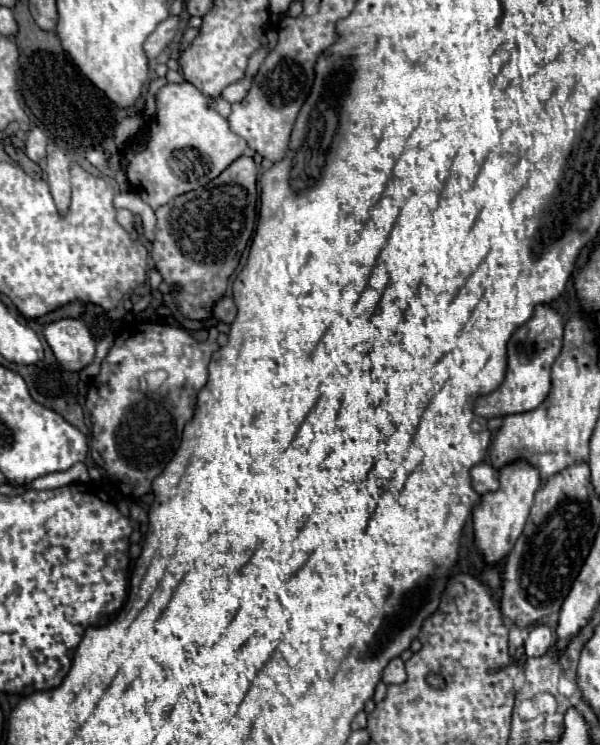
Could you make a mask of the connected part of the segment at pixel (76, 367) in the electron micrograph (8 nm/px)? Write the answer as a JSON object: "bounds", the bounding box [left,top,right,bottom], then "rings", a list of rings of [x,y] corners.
{"bounds":[44,319,96,371],"rings":[[[62,319],[44,329],[58,363],[68,371],[82,371],[94,359],[96,341],[80,319]]]}

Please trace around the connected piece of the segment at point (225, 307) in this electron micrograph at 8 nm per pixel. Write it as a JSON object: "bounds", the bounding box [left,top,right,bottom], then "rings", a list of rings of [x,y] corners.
{"bounds":[214,297,236,325],"rings":[[[230,297],[220,299],[218,305],[216,305],[216,309],[214,309],[214,317],[216,317],[218,321],[230,325],[230,323],[234,321],[234,317],[236,317],[236,305],[234,305],[234,301],[232,301]]]}

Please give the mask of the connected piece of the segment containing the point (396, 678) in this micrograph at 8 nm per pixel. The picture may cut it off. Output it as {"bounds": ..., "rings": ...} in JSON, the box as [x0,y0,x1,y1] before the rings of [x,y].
{"bounds":[382,657,406,685],"rings":[[[400,657],[392,659],[386,669],[384,669],[384,675],[382,675],[382,681],[386,685],[392,685],[392,683],[402,683],[406,681],[406,669],[404,669],[404,661]]]}

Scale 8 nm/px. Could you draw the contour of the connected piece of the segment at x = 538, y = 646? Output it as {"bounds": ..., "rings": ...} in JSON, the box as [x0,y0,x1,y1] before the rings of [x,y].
{"bounds":[524,625,552,657],"rings":[[[538,625],[536,629],[532,629],[524,643],[528,657],[542,657],[548,653],[550,647],[552,647],[552,631],[546,625]]]}

